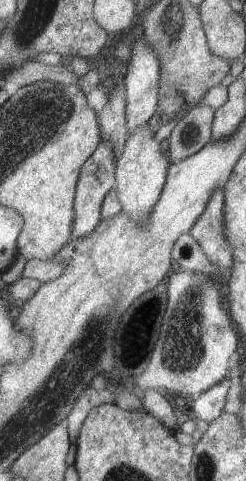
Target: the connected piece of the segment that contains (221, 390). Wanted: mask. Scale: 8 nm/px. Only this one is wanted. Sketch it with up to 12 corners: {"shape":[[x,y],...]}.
{"shape":[[230,372],[220,384],[189,400],[188,411],[208,423],[225,413]]}

